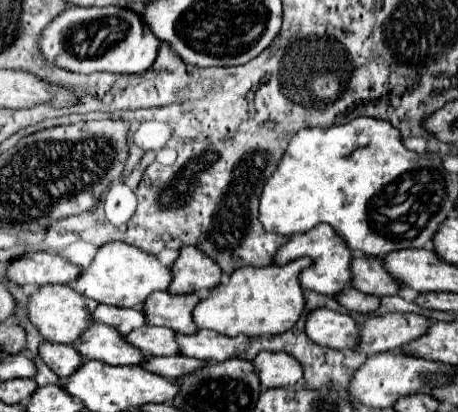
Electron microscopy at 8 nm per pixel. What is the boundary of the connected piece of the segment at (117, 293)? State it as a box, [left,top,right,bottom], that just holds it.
[75,242,173,308]

